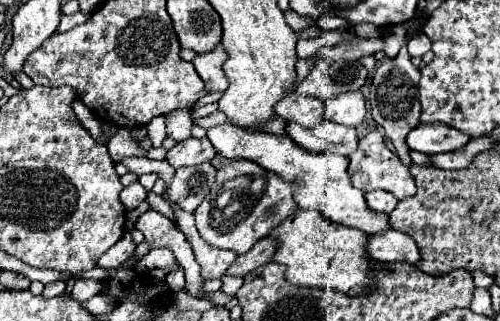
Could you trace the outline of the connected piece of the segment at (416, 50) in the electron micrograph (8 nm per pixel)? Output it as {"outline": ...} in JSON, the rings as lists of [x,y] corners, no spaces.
{"outline":[[[420,32],[418,36],[414,36],[408,42],[408,52],[410,52],[410,56],[424,56],[430,50],[430,46],[432,46],[432,42],[428,40],[428,36],[424,32]]]}

